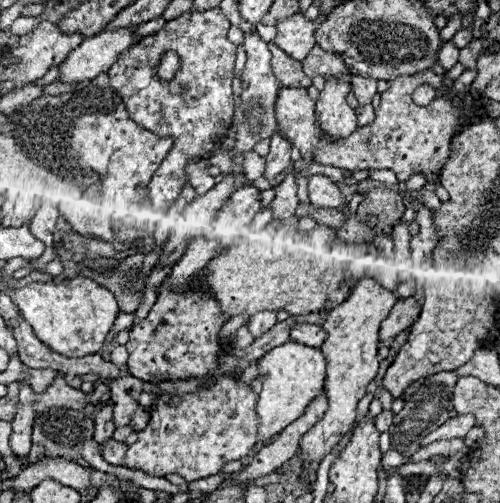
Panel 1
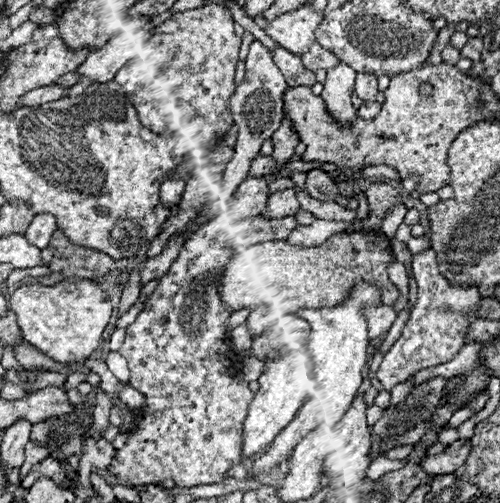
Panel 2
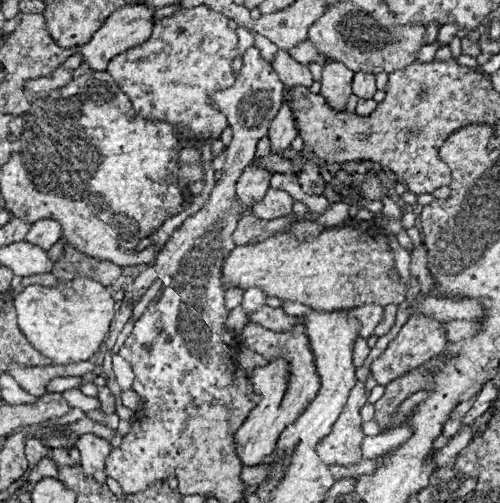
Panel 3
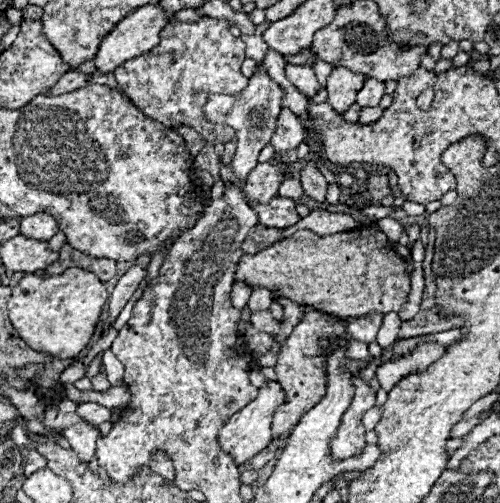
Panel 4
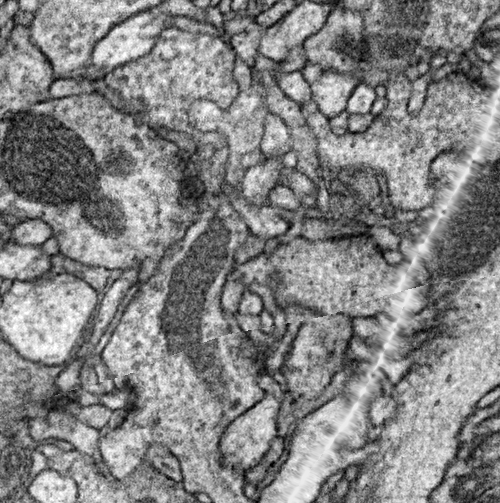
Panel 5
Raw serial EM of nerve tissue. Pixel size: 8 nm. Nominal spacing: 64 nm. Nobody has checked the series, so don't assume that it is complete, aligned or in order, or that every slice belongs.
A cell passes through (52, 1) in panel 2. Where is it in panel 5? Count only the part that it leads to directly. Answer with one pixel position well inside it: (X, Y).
(31, 2)

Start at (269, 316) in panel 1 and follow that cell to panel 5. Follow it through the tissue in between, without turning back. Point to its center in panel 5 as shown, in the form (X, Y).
(251, 304)

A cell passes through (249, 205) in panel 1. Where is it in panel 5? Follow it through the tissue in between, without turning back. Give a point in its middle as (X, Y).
(260, 181)

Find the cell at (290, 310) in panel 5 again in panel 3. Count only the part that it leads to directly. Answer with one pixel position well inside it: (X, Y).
(304, 385)

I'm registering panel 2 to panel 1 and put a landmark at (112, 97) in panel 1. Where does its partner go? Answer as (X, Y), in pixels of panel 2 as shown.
(120, 102)

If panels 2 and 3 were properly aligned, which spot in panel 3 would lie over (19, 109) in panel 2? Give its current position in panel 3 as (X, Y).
(23, 112)

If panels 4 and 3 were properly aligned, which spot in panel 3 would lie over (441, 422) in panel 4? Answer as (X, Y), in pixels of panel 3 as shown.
(435, 415)

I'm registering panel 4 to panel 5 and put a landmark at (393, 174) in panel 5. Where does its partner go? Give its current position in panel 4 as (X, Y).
(402, 167)

